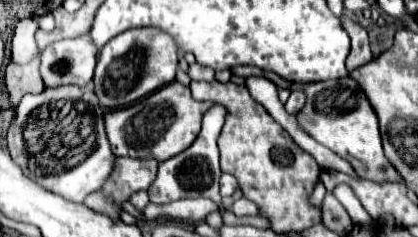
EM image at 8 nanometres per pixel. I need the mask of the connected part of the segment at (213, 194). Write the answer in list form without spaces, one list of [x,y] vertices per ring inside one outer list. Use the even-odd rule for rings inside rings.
[[[214,105],[212,109],[208,109],[202,117],[202,129],[200,129],[196,141],[190,145],[190,149],[182,151],[178,157],[172,157],[170,161],[164,161],[158,167],[154,185],[150,185],[150,189],[148,189],[150,203],[172,203],[172,201],[186,199],[186,197],[208,197],[208,199],[220,203],[218,181],[220,181],[222,169],[218,163],[218,143],[216,141],[218,141],[220,129],[224,125],[224,115],[226,115],[226,109],[220,105]]]

